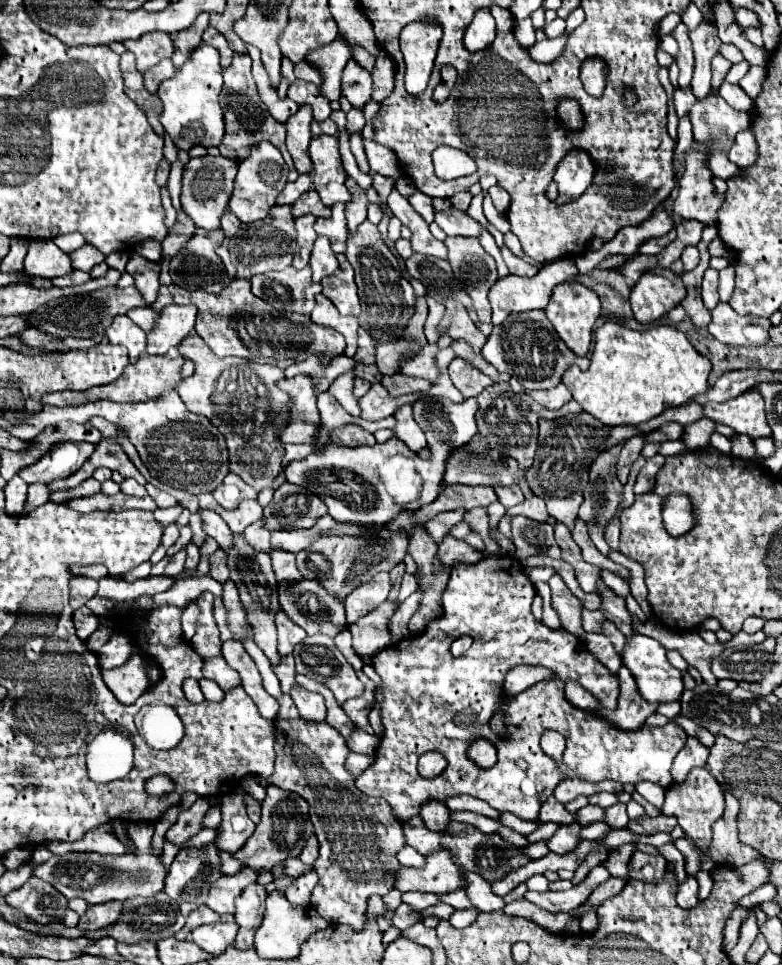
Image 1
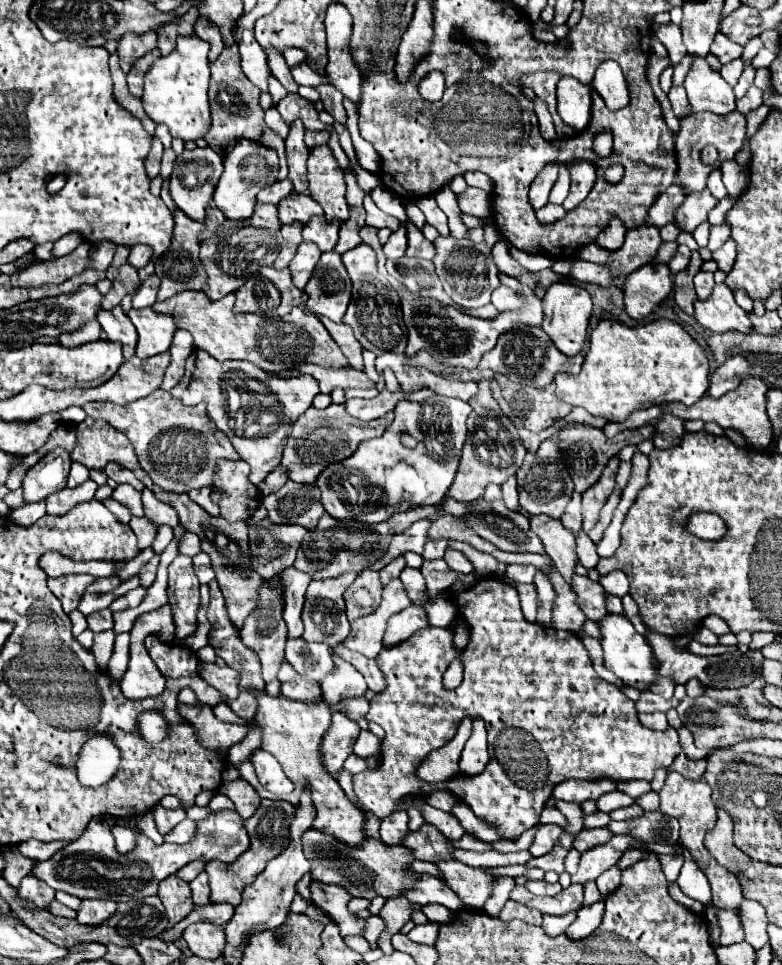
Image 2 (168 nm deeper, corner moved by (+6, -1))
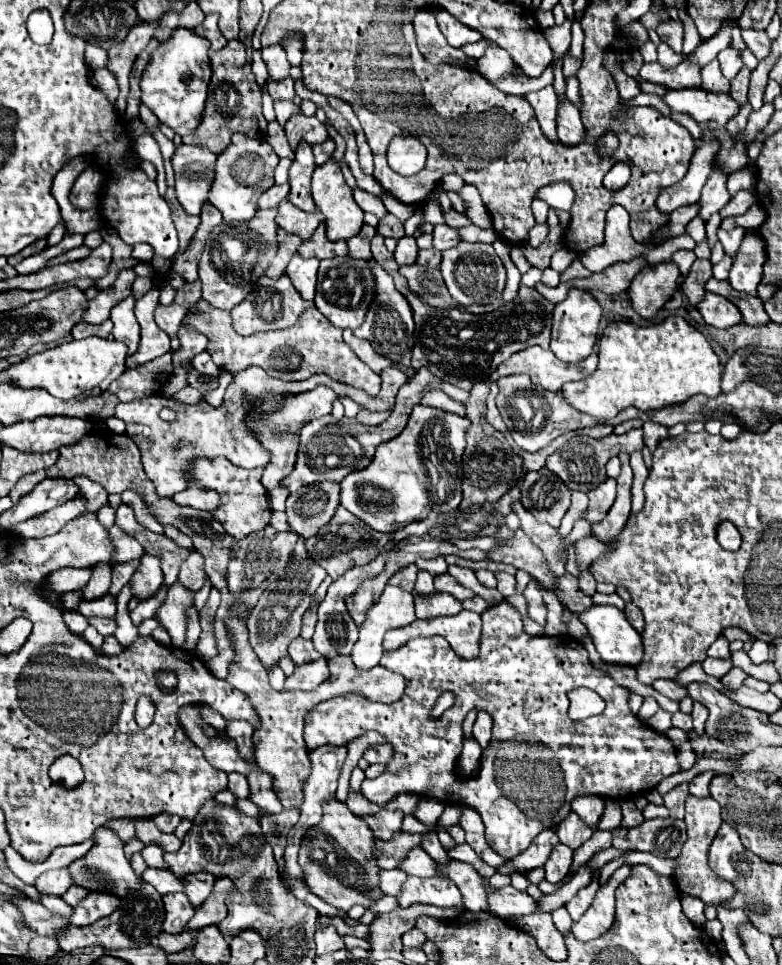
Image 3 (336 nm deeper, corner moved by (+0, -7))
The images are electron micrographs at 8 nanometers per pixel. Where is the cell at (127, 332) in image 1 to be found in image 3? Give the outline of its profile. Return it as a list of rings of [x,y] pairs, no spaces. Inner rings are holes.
[[[130,295],[124,301],[120,301],[120,305],[116,305],[116,309],[112,309],[112,315],[110,315],[114,323],[112,335],[116,341],[126,343],[128,355],[136,353],[138,341],[140,341],[140,325],[134,315],[134,305],[136,305],[136,297]]]

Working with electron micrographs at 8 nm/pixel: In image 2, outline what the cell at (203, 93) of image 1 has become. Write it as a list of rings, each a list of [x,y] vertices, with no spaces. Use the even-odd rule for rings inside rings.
[[[196,35],[178,37],[176,49],[168,57],[160,57],[144,79],[144,111],[154,123],[164,123],[170,129],[170,135],[182,141],[202,139],[212,127],[210,103],[208,103],[208,85],[210,85],[210,63],[208,63],[210,45]]]

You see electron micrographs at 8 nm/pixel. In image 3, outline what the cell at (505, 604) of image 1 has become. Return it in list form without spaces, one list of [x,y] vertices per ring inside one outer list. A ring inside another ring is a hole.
[[[506,601],[500,605],[488,607],[482,613],[482,641],[480,641],[480,655],[476,659],[460,659],[456,653],[452,653],[448,641],[442,637],[428,637],[428,639],[410,639],[406,645],[402,645],[396,651],[386,651],[382,657],[382,667],[396,671],[406,677],[406,693],[400,701],[384,705],[384,703],[372,703],[360,695],[344,695],[334,697],[328,701],[318,703],[310,709],[310,713],[304,719],[304,741],[308,751],[314,751],[324,745],[344,745],[352,741],[366,731],[378,731],[386,737],[386,741],[392,743],[394,755],[386,767],[386,771],[376,779],[364,779],[362,781],[362,793],[378,803],[386,805],[394,795],[398,793],[414,793],[424,795],[428,799],[444,801],[446,805],[468,805],[476,809],[482,815],[482,821],[486,825],[486,839],[488,845],[502,855],[504,859],[512,859],[518,853],[522,853],[532,839],[538,835],[536,825],[532,825],[532,817],[528,813],[520,813],[520,805],[512,801],[512,789],[508,789],[508,783],[498,781],[492,775],[492,765],[480,763],[480,771],[474,777],[462,777],[458,771],[458,757],[462,751],[462,719],[470,709],[484,709],[494,719],[494,739],[492,741],[512,741],[512,737],[520,733],[532,733],[538,735],[540,745],[548,745],[552,753],[556,753],[556,761],[560,761],[560,773],[564,773],[564,793],[568,793],[568,801],[564,801],[564,809],[556,813],[556,821],[552,821],[552,827],[560,825],[560,821],[566,819],[570,813],[572,799],[580,795],[598,795],[602,799],[630,799],[640,793],[648,793],[654,789],[664,777],[678,773],[678,759],[676,749],[672,741],[658,731],[648,729],[636,715],[630,713],[628,707],[628,689],[616,685],[616,681],[604,673],[602,669],[596,669],[588,661],[588,651],[570,635],[560,637],[530,637],[524,633],[520,613],[512,609]],[[576,687],[588,687],[596,691],[604,701],[606,709],[592,717],[588,723],[574,723],[568,717],[568,691]],[[452,691],[456,695],[456,701],[452,709],[448,709],[440,719],[430,719],[428,713],[434,707],[436,699],[444,693]]]

